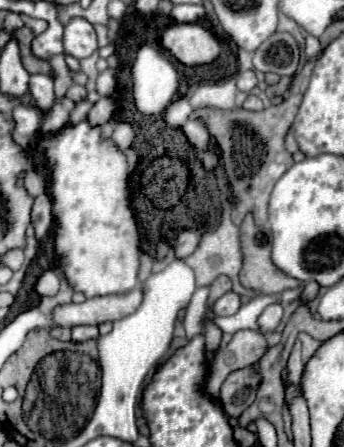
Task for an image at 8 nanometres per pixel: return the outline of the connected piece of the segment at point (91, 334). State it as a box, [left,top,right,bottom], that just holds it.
[72,325,100,343]

